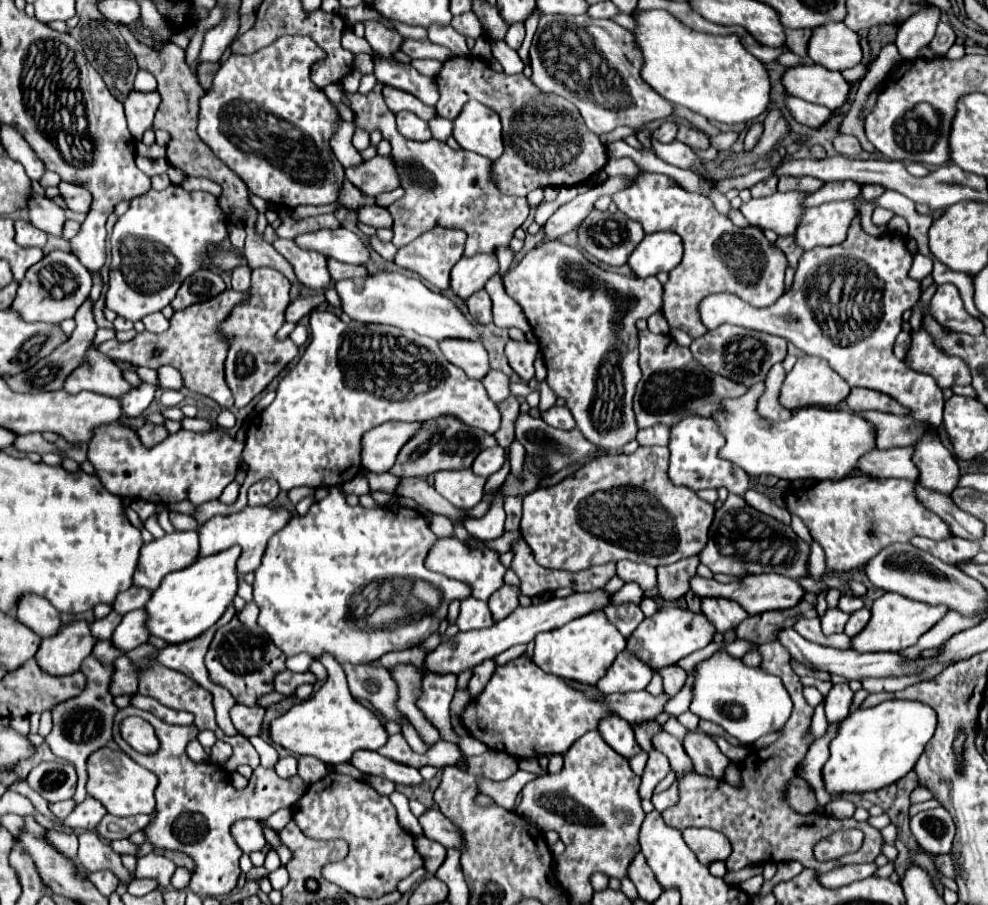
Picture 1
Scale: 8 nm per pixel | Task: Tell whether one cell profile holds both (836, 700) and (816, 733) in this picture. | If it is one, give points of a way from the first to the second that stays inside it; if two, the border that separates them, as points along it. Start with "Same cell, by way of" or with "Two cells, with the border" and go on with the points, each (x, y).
Two cells, with the border (824, 702), (825, 717), (827, 718), (827, 723), (830, 726)

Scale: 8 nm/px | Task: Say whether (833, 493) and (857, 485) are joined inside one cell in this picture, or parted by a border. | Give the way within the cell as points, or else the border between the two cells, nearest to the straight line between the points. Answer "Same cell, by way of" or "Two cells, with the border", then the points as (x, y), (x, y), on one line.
Same cell, by way of (845, 492)

